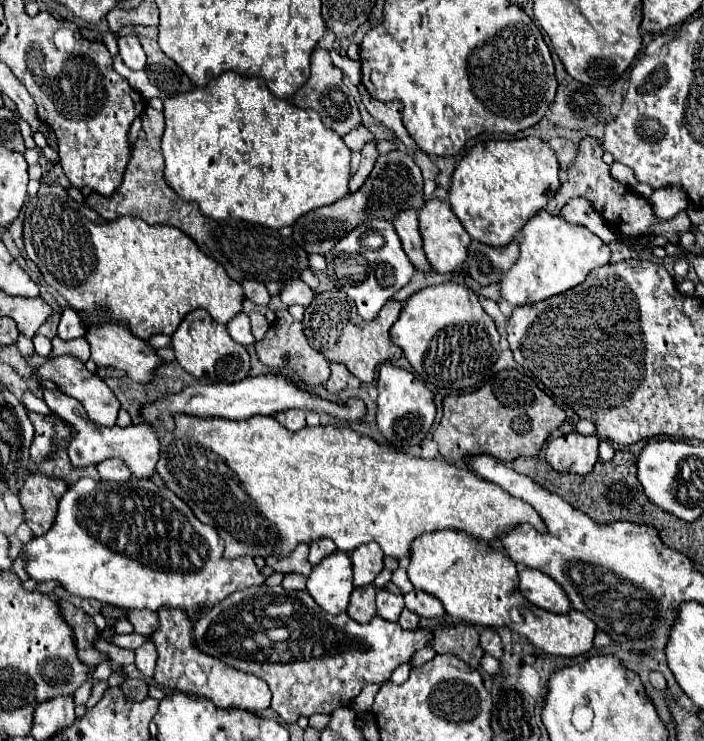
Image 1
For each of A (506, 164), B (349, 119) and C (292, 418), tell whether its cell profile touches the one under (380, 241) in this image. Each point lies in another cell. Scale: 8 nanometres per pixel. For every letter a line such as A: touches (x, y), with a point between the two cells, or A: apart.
A: apart
B: apart
C: apart

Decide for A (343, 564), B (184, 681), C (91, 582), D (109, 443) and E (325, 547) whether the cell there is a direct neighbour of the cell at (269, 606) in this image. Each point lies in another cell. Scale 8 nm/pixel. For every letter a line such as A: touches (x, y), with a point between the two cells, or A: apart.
A: touches (321, 606)
B: touches (229, 665)
C: touches (225, 599)
D: apart
E: apart

